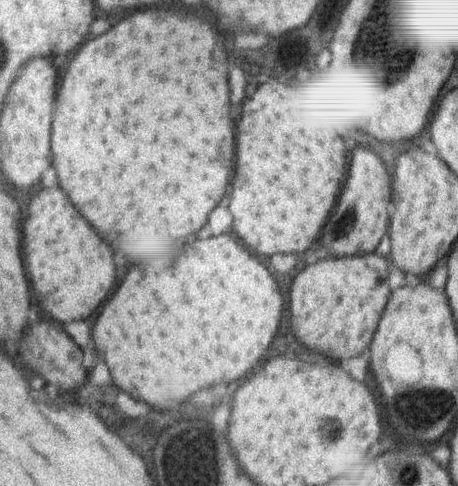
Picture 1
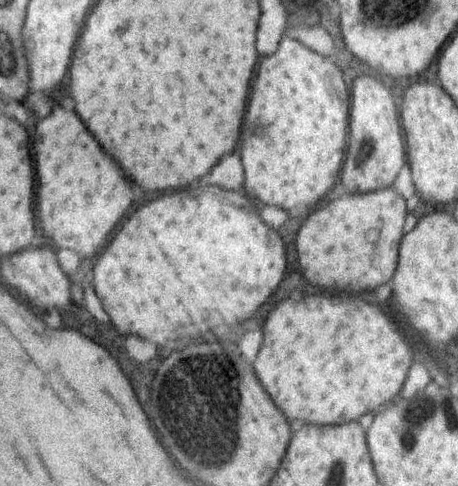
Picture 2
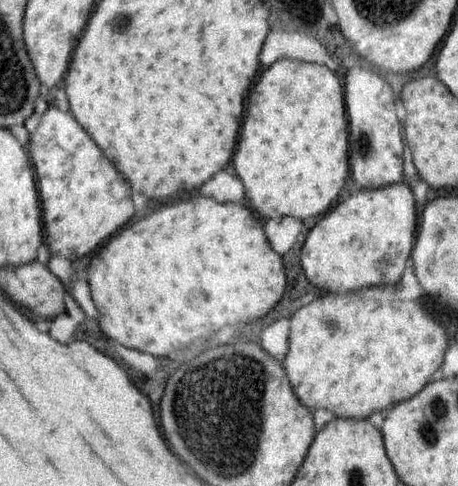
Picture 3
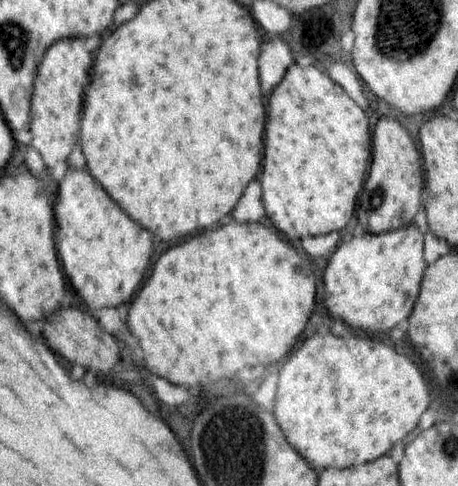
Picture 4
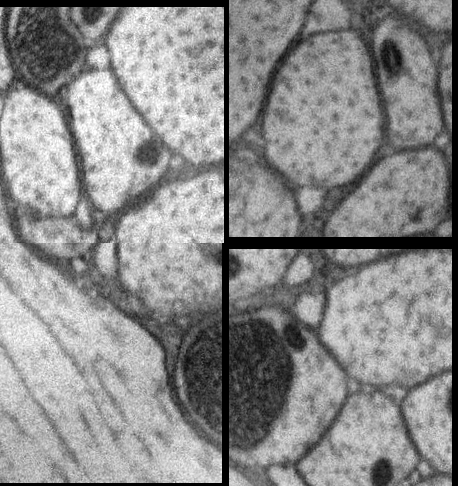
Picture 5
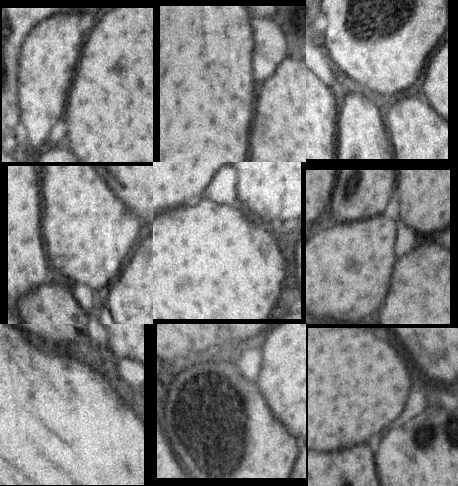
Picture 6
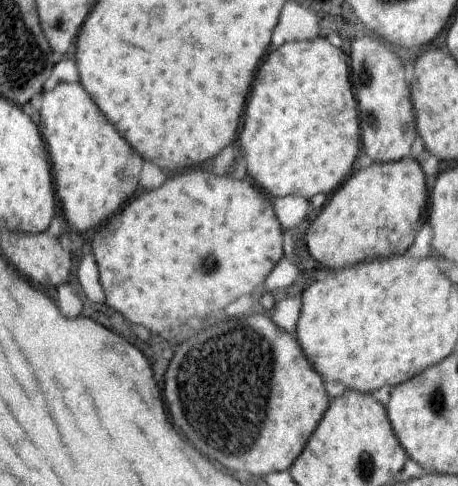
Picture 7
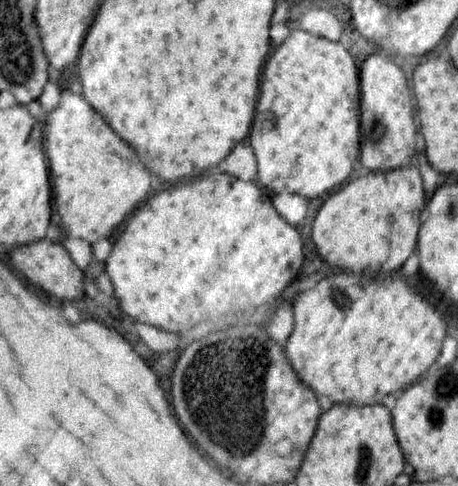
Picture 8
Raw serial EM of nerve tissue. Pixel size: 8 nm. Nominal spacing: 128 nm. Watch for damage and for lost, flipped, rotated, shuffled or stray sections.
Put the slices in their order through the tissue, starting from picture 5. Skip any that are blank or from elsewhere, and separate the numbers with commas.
5, 7, 3, 8, 2, 6, 4, 1

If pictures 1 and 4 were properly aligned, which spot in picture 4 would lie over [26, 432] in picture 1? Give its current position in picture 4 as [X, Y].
[62, 431]

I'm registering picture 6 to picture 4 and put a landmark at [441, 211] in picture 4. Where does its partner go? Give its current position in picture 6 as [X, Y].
[408, 215]

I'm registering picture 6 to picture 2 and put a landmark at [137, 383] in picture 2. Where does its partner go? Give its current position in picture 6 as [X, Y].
[138, 397]

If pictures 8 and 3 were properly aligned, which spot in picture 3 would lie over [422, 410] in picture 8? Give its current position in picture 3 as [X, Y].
[410, 440]

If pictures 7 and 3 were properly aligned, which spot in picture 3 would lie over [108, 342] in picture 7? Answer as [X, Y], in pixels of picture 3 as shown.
[104, 358]

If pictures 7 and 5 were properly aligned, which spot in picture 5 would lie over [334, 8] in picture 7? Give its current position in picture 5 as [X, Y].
[360, 6]

